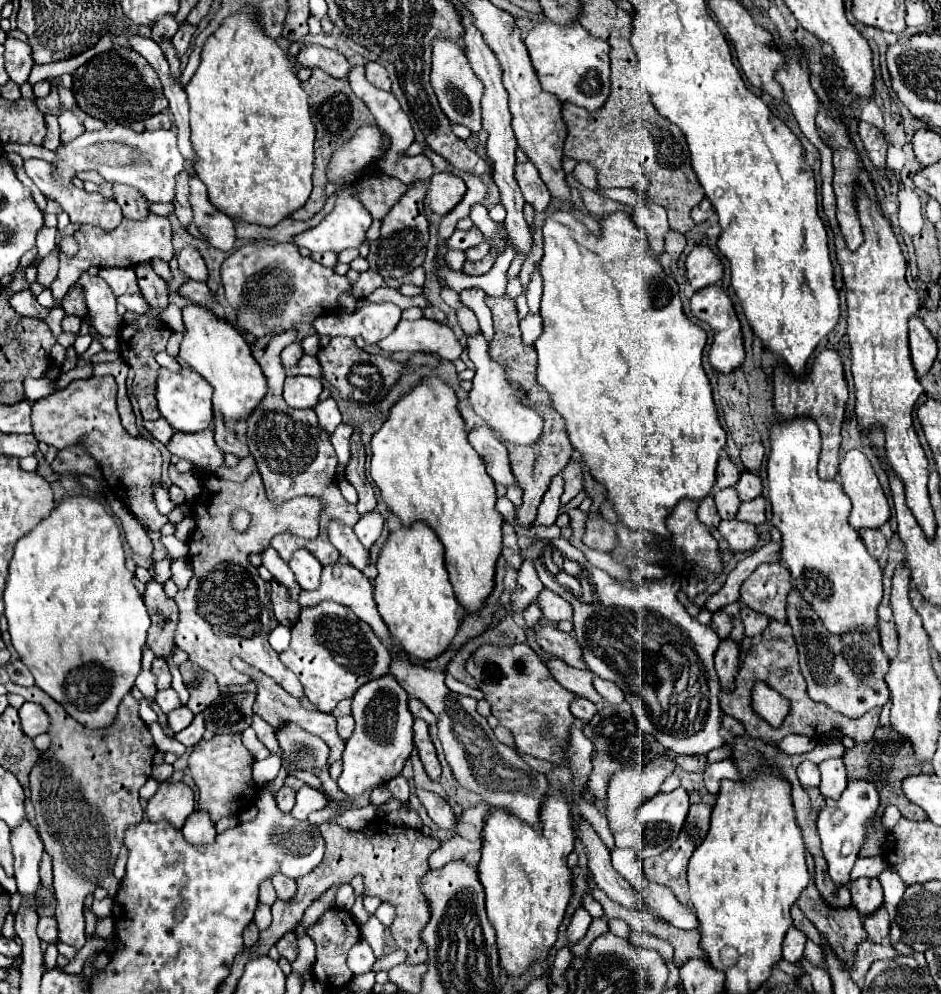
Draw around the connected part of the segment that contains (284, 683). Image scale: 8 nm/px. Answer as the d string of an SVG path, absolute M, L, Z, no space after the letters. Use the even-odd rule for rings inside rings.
M258 471L248 475L242 483L224 481L214 475L204 479L202 497L194 505L194 511L200 515L200 519L188 541L188 557L194 567L194 577L186 589L176 593L180 623L174 643L184 649L194 663L214 673L220 685L244 685L250 681L250 677L238 673L230 663L230 659L238 655L262 673L270 675L296 699L304 697L304 689L298 677L288 667L284 667L278 653L268 645L268 635L278 625L278 621L272 617L270 581L264 581L258 575L256 567L250 565L248 555L260 553L260 549L268 549L270 539L280 531L292 531L298 537L316 539L320 533L322 509L324 503L318 497L308 495L294 497L282 507L270 505ZM234 509L246 509L252 517L244 533L238 533L230 527L230 515Z

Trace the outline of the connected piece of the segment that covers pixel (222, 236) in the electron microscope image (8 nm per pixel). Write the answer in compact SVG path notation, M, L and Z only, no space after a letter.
M190 179L190 205L194 211L194 225L208 239L208 243L220 251L232 251L236 233L228 215L216 211L206 195L206 185L198 179Z

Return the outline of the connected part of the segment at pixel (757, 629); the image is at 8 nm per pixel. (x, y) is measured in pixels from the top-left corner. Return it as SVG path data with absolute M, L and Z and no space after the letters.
M742 607L740 615L742 615L742 623L744 623L744 627L746 627L746 637L760 635L760 633L764 631L764 627L768 625L768 621L770 621L768 615L756 613L756 611L752 611L750 607Z

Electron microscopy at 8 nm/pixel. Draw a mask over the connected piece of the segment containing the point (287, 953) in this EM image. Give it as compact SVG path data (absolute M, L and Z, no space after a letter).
M292 933L284 935L284 937L276 943L276 949L278 949L278 953L280 953L284 959L288 959L290 963L298 957L298 943L296 943L296 937L294 937Z

